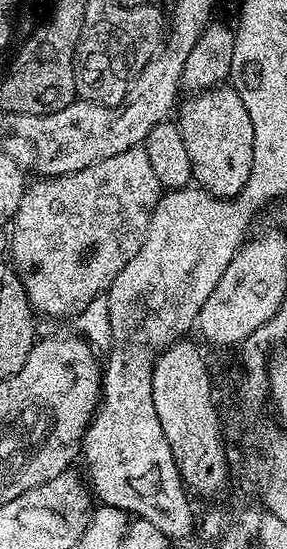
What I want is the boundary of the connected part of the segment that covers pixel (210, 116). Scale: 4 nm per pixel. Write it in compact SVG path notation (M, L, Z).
M219 85L189 98L177 108L176 122L188 149L188 161L192 161L193 182L218 199L233 199L252 173L254 134L248 109L230 85Z

